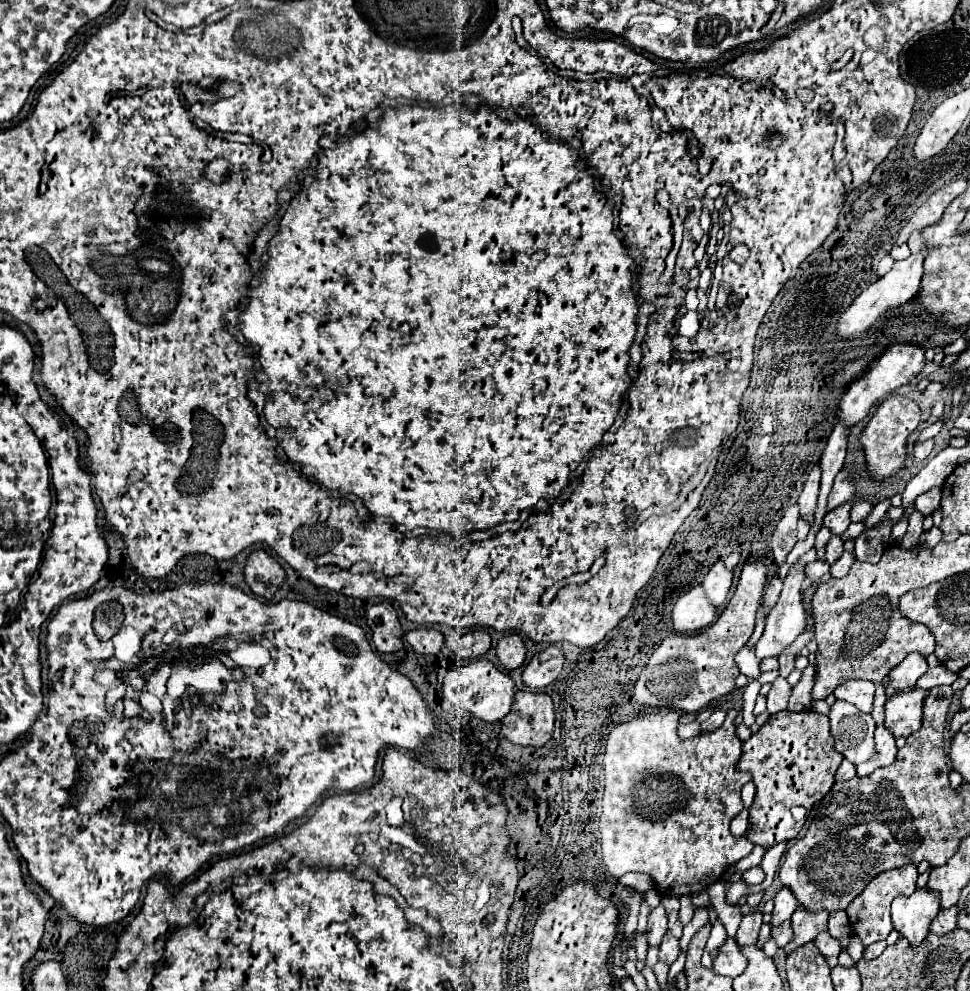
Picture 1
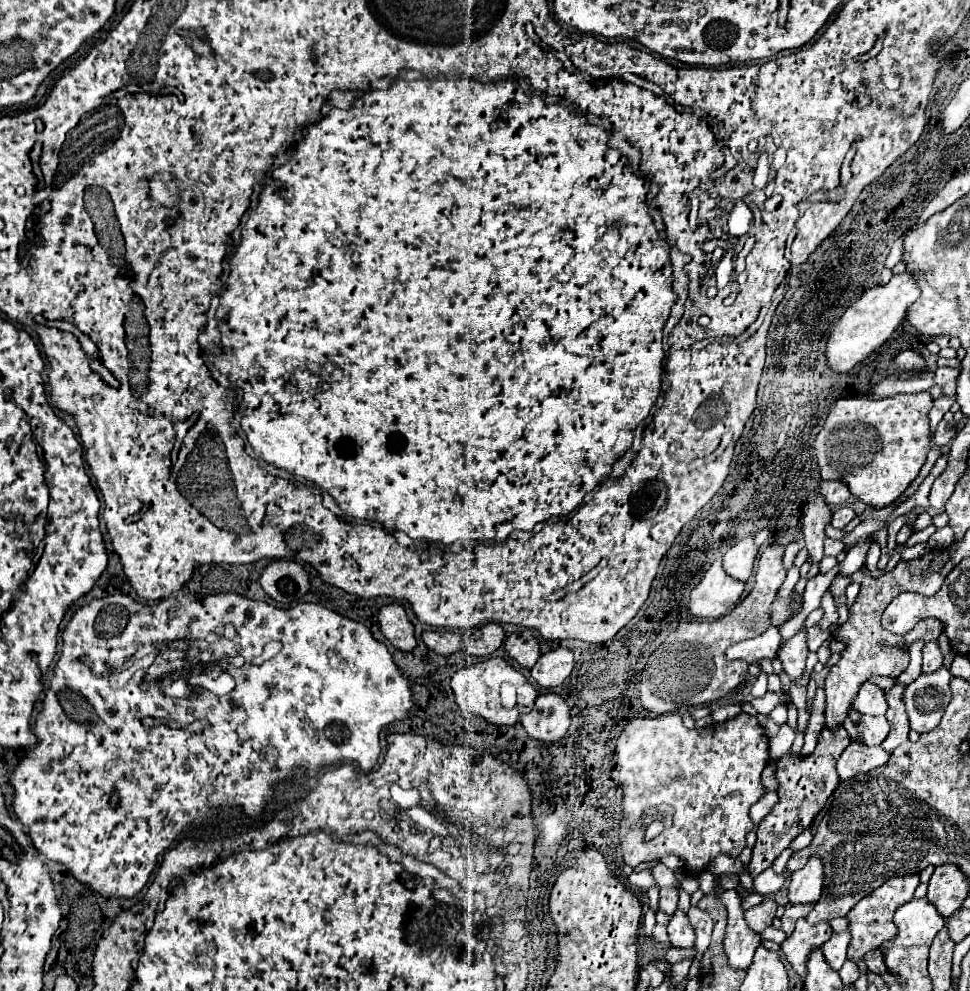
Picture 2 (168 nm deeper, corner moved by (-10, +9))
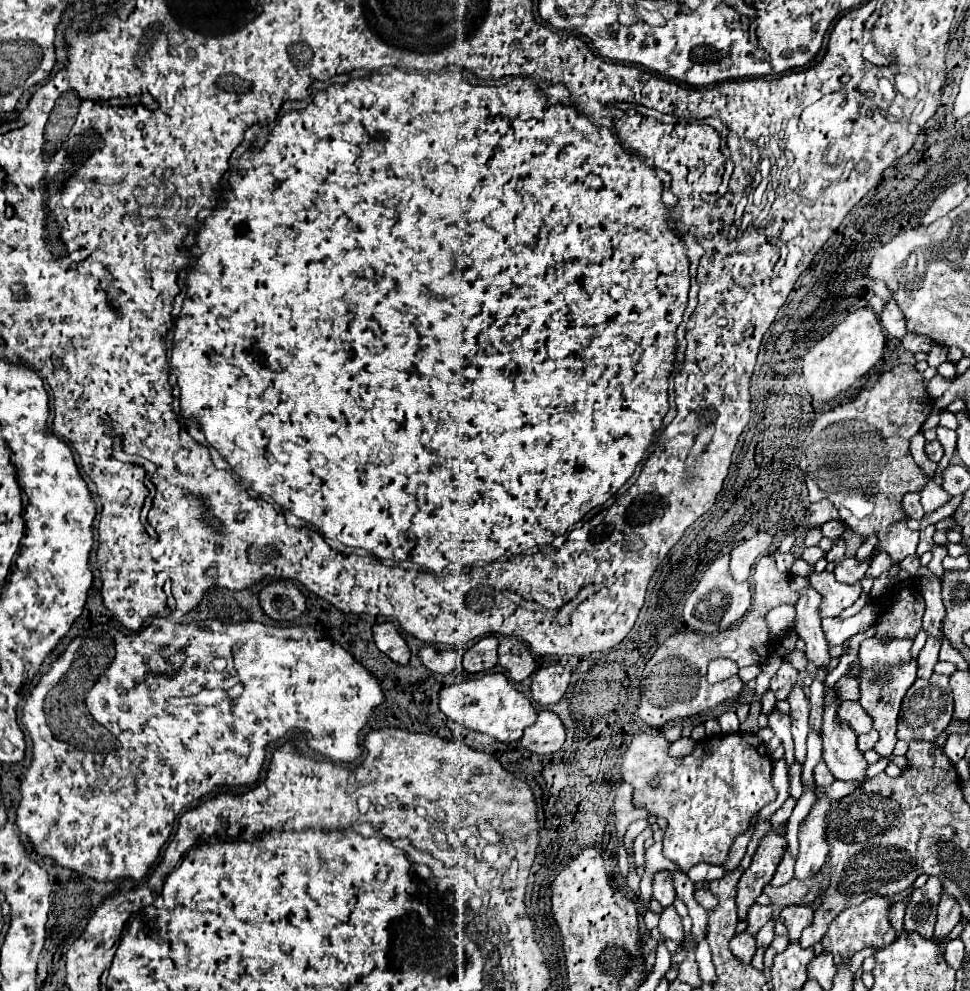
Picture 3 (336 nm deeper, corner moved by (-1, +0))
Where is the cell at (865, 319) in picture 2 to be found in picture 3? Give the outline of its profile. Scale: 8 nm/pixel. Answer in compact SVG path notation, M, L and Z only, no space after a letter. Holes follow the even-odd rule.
M861 307L853 311L843 323L839 323L831 333L821 337L817 345L805 353L801 361L801 371L805 375L805 387L811 393L813 401L827 403L847 387L851 387L859 377L863 377L883 355L885 351L885 333L877 313L871 307Z

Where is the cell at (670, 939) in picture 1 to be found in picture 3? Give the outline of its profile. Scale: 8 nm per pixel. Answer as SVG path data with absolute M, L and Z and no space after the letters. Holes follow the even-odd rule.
M667 907L659 919L659 933L677 945L683 943L683 927L681 927L681 917L677 915L675 907Z

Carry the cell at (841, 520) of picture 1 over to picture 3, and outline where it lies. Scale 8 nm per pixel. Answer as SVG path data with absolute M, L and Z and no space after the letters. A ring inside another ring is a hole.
M839 519L827 521L825 525L821 525L821 531L823 531L825 537L829 537L829 539L837 539L837 537L841 537L841 533L843 533L843 523L841 523Z

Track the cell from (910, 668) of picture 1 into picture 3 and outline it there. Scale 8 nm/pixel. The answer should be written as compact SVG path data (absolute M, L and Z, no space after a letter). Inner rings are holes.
M935 637L927 639L925 647L921 649L921 653L917 657L917 663L919 663L917 677L919 679L929 679L931 677L933 665L937 663L937 657L939 657L939 647L941 647L941 639L935 639Z

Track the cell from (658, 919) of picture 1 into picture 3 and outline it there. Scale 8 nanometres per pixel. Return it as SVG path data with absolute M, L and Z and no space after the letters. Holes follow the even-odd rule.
M657 873L653 879L653 897L661 903L661 907L669 907L675 899L673 881L667 873Z

